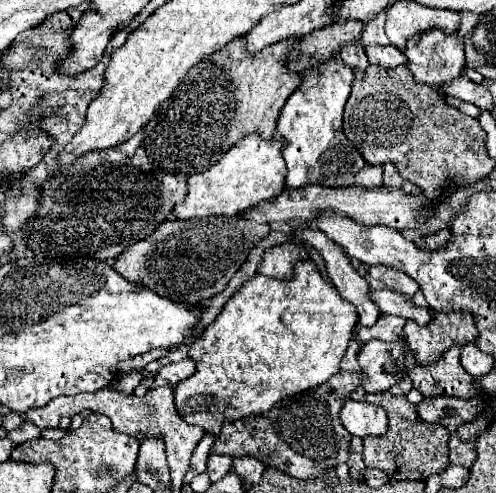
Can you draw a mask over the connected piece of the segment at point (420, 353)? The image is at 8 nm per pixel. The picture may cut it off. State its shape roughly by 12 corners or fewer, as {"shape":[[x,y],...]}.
{"shape":[[432,312],[408,320],[404,336],[416,362],[438,360],[452,344],[476,338],[472,312]]}

